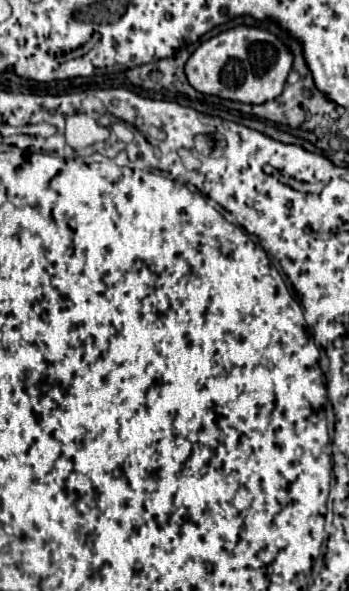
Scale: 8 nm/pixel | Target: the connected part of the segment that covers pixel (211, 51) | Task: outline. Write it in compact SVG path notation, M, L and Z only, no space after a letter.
M239 25L201 43L185 63L185 77L199 93L249 105L261 105L281 95L291 65L291 53L273 33Z

